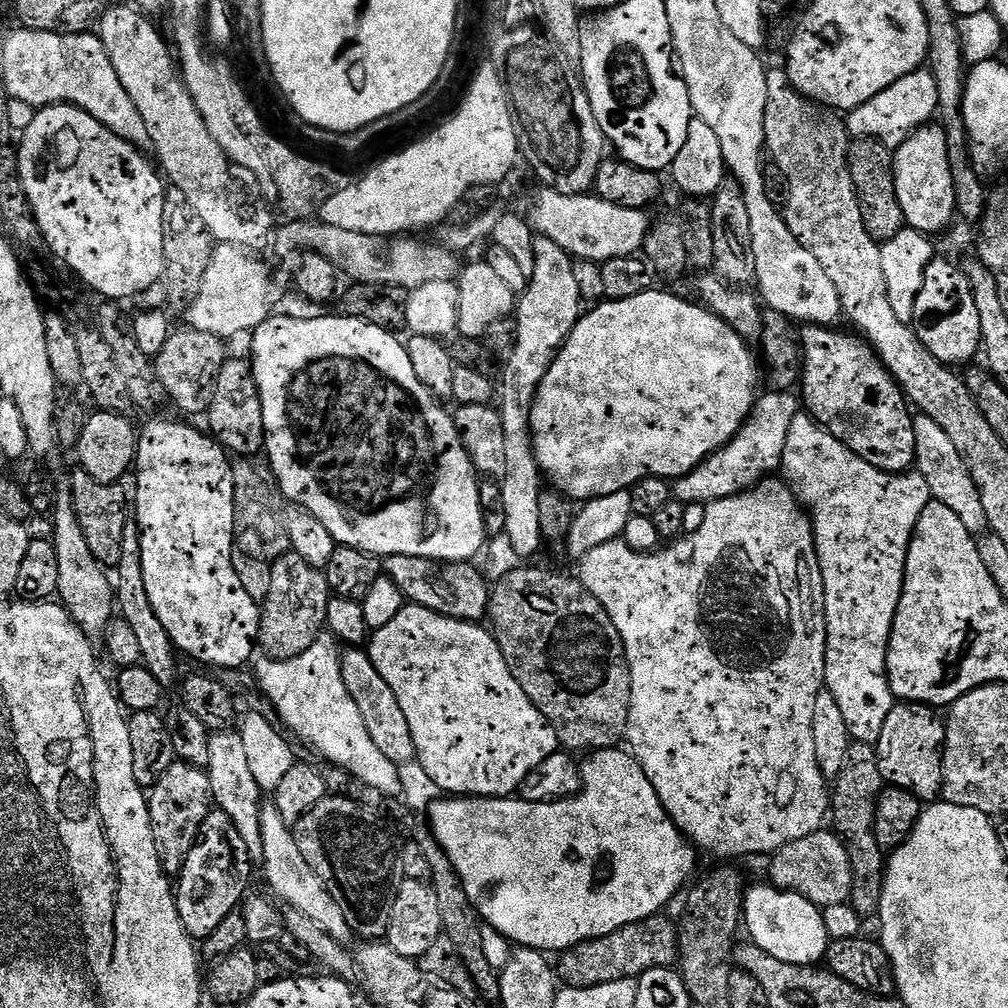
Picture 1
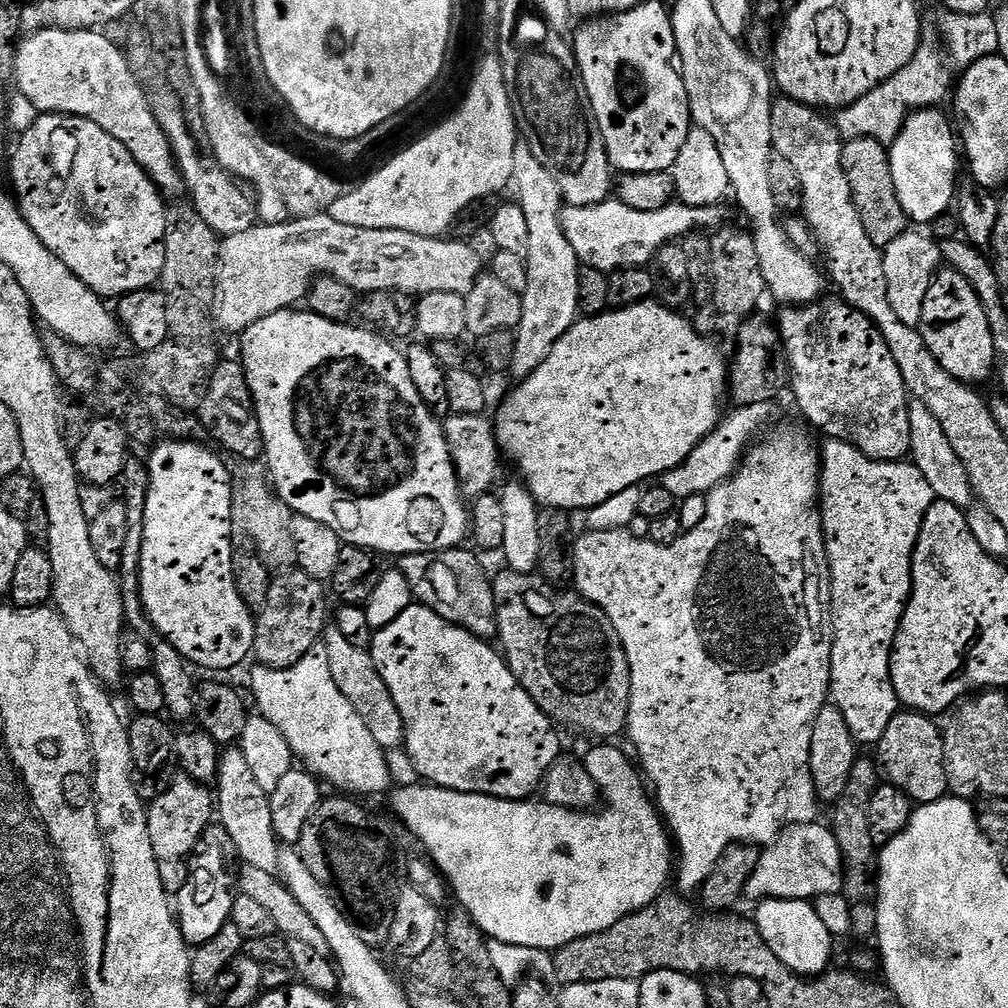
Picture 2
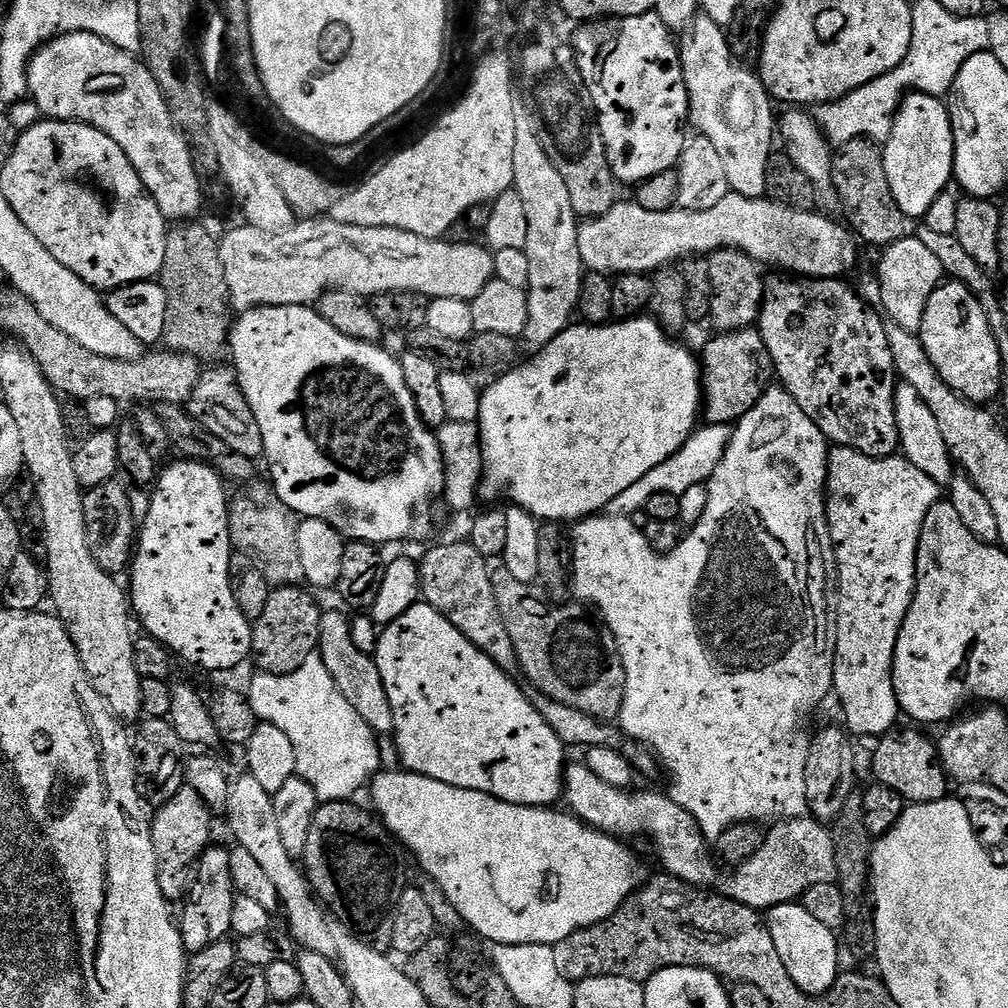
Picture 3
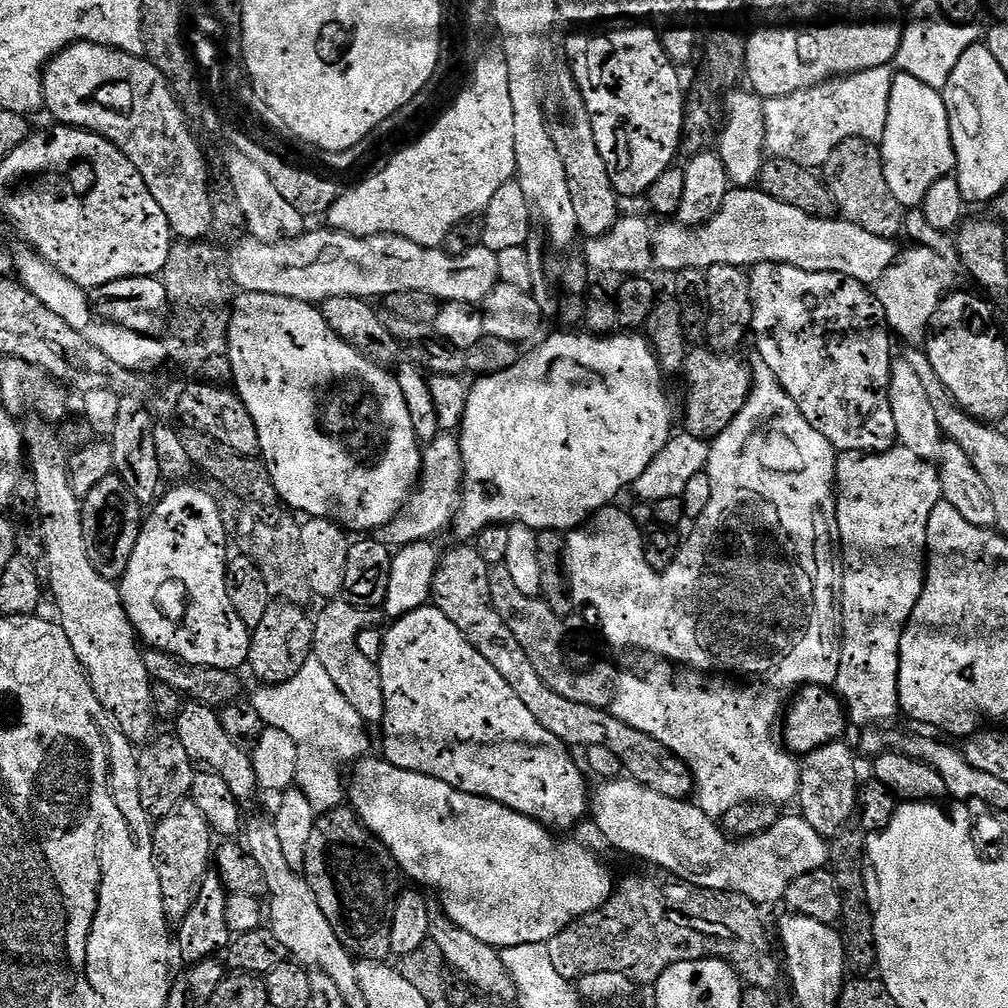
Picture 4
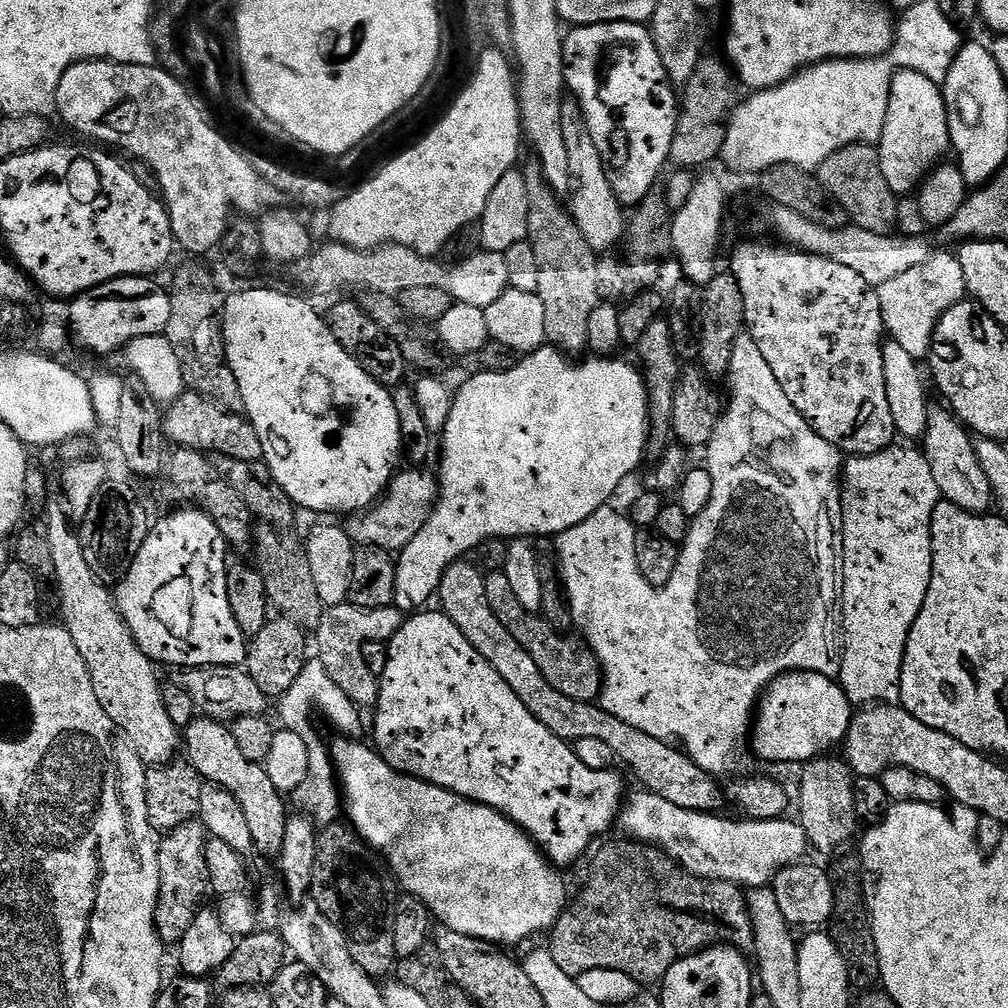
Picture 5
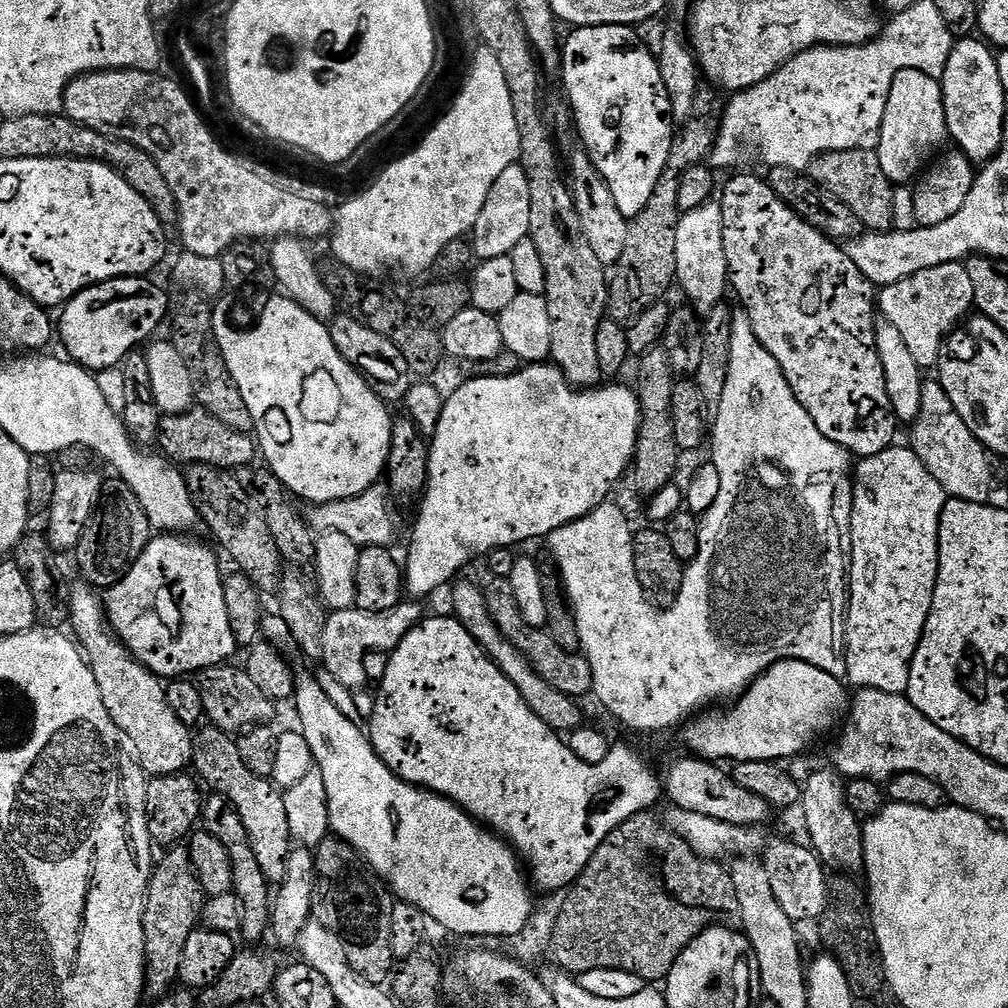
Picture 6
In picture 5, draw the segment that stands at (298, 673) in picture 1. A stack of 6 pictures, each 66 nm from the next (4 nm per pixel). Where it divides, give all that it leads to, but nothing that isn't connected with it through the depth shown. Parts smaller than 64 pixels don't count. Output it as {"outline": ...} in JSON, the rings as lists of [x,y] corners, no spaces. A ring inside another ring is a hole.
{"outline":[[[312,658],[307,661],[298,674],[298,682],[286,690],[284,696],[279,697],[280,720],[287,731],[298,734],[303,738],[304,744],[308,747],[308,769],[302,778],[302,786],[294,794],[294,800],[301,813],[312,820],[316,826],[325,824],[335,824],[342,816],[342,789],[338,783],[336,774],[336,765],[332,762],[332,754],[327,743],[320,741],[318,733],[312,729],[312,707],[318,711],[324,712],[324,716],[337,728],[337,733],[347,734],[349,737],[356,738],[361,734],[364,724],[360,721],[360,712],[357,701],[346,698],[338,686],[334,686],[334,678],[326,674],[326,666],[318,658]]]}

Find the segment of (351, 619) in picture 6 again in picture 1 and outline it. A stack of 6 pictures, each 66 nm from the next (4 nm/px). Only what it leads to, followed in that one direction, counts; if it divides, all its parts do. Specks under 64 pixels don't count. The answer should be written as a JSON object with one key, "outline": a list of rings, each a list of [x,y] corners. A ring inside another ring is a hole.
{"outline":[[[352,646],[341,655],[340,669],[342,682],[346,682],[346,690],[350,690],[350,698],[354,698],[354,706],[358,706],[358,714],[362,714],[362,722],[366,722],[366,731],[374,738],[374,746],[390,758],[396,765],[405,764],[416,759],[414,734],[410,734],[410,722],[406,722],[406,714],[402,714],[402,706],[398,706],[398,698],[394,698],[394,690],[386,686],[382,674],[374,666],[367,651]]]}

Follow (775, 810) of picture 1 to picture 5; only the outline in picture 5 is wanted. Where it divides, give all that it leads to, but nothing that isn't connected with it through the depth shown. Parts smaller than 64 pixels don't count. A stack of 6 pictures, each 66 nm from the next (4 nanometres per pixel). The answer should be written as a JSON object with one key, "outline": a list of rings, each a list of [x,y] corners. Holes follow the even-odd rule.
{"outline":[[[742,334],[734,342],[734,358],[730,362],[730,381],[732,380],[732,401],[727,401],[724,415],[720,417],[720,425],[708,443],[706,467],[714,482],[714,494],[710,494],[707,510],[699,518],[691,521],[688,536],[680,548],[678,566],[667,584],[657,586],[645,580],[638,566],[636,557],[635,524],[622,511],[615,512],[612,506],[605,506],[586,518],[578,526],[567,528],[555,537],[555,555],[558,557],[558,568],[562,573],[562,584],[566,589],[566,599],[572,610],[575,627],[581,628],[583,639],[600,660],[600,670],[604,674],[604,687],[600,689],[600,707],[614,714],[614,718],[622,718],[622,722],[630,722],[642,734],[650,734],[659,740],[675,742],[688,757],[702,770],[711,776],[724,778],[727,772],[736,768],[740,760],[740,747],[745,746],[746,737],[754,724],[754,713],[758,707],[762,693],[772,681],[783,676],[785,672],[817,672],[836,678],[840,674],[841,645],[838,643],[838,616],[832,611],[838,608],[838,537],[844,531],[842,518],[842,453],[826,438],[819,436],[808,424],[808,420],[798,410],[794,410],[794,402],[786,398],[786,390],[778,386],[778,378],[774,378],[774,370],[762,358],[762,350],[754,342],[754,338]]]}

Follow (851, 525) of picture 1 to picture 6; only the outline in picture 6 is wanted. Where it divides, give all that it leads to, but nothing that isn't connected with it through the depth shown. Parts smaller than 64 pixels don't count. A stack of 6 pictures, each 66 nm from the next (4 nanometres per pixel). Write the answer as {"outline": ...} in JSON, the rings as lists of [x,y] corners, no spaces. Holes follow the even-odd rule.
{"outline":[[[893,446],[873,456],[865,456],[855,465],[850,563],[846,568],[848,603],[844,617],[846,680],[853,689],[869,688],[899,696],[908,691],[910,666],[924,633],[926,618],[934,602],[934,586],[938,582],[938,530],[945,499],[946,493],[938,486],[938,478],[922,466],[922,458],[918,458],[911,447]]]}

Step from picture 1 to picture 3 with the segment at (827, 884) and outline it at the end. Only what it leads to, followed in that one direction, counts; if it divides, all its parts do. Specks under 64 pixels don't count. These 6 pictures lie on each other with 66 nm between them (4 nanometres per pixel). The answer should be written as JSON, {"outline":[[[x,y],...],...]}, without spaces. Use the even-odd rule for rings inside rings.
{"outline":[[[813,818],[786,820],[767,829],[764,844],[745,864],[739,865],[729,880],[720,884],[719,891],[730,900],[736,900],[757,910],[776,908],[779,904],[799,901],[810,886],[831,884],[836,878],[836,855],[831,831],[823,823]]]}

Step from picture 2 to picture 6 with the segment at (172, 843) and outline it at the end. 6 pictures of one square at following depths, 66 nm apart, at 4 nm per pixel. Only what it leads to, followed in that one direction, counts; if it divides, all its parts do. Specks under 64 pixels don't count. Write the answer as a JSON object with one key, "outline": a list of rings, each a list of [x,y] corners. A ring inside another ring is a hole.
{"outline":[[[172,846],[152,869],[148,883],[148,897],[144,900],[144,987],[147,995],[161,998],[169,994],[177,983],[182,962],[182,949],[186,938],[198,927],[198,917],[203,913],[206,893],[192,868],[188,849]]]}

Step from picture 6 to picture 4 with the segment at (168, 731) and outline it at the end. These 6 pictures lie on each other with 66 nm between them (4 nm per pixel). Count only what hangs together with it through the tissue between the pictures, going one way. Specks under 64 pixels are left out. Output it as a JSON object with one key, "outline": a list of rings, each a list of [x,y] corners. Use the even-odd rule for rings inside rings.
{"outline":[[[32,418],[28,425],[23,425],[22,431],[26,460],[38,490],[34,508],[44,519],[42,529],[46,534],[47,557],[50,558],[47,583],[52,587],[52,596],[60,611],[60,629],[66,638],[70,638],[70,646],[74,646],[74,654],[78,654],[100,705],[116,721],[127,740],[131,740],[133,745],[143,746],[149,743],[152,727],[157,727],[158,721],[152,709],[154,682],[146,670],[136,627],[126,614],[119,587],[102,578],[86,554],[82,500],[74,494],[74,486],[70,486],[69,453],[65,451],[57,429],[51,423]]]}

